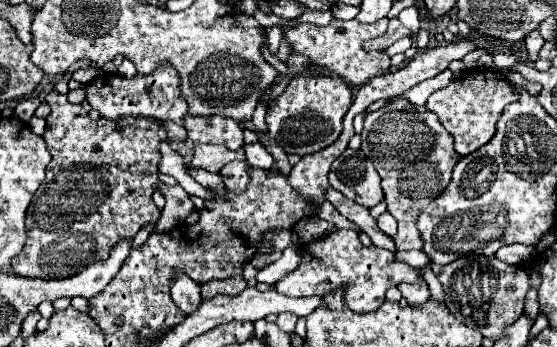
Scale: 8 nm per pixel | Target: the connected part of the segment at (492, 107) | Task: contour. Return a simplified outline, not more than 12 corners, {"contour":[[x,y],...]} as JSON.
{"contour":[[477,66],[425,108],[467,156],[517,100],[501,70]]}

